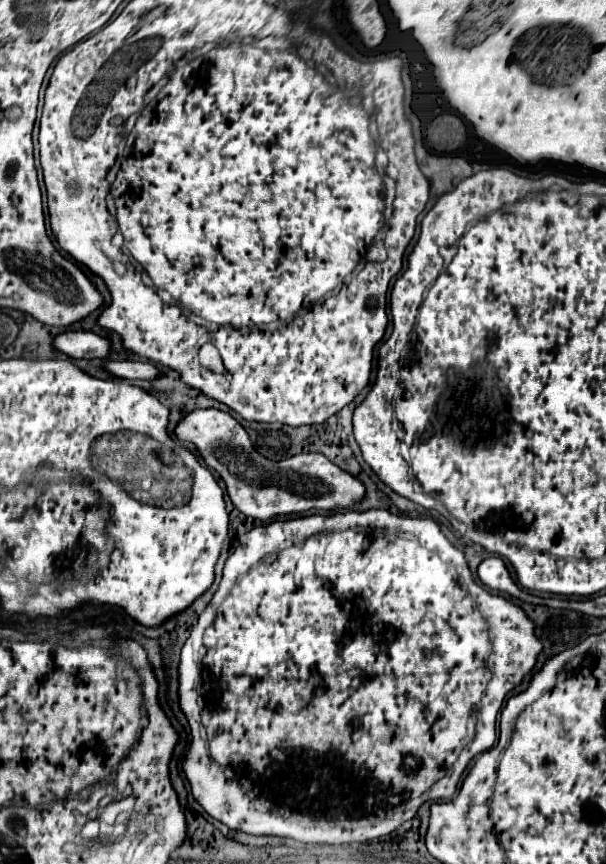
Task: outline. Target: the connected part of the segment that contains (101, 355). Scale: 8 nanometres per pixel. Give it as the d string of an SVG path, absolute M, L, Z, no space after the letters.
M92 331L60 333L54 347L72 359L108 359L110 355L110 341Z

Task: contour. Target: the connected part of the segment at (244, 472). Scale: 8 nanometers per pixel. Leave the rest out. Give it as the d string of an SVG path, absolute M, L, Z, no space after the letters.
M196 409L196 411L188 413L178 423L176 435L182 441L194 443L196 449L200 451L200 455L204 457L206 465L210 469L216 469L216 473L226 483L226 489L228 489L228 495L230 495L234 507L238 511L242 511L246 517L252 517L252 519L258 519L258 521L268 521L276 515L302 513L302 511L308 511L308 509L330 511L330 509L336 509L336 507L348 507L348 505L360 501L364 497L364 491L366 491L364 485L356 477L338 469L322 453L300 453L300 455L294 455L294 457L288 457L288 459L282 459L282 461L270 461L270 459L262 457L254 449L246 429L230 413L220 411L220 409Z

